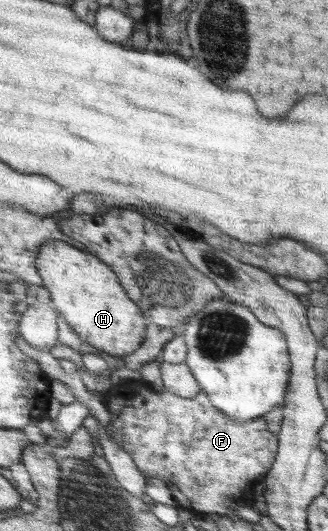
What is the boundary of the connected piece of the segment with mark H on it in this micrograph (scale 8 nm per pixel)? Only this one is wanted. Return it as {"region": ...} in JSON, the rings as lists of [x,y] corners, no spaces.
{"region":[[[50,241],[50,243],[42,244],[42,247],[38,249],[35,264],[37,272],[42,277],[42,286],[50,292],[55,309],[62,313],[62,317],[65,317],[68,325],[82,341],[116,357],[124,357],[134,353],[144,341],[148,320],[142,315],[141,309],[126,296],[126,291],[118,282],[117,275],[106,263],[90,253],[72,247],[72,245],[60,241]]]}

